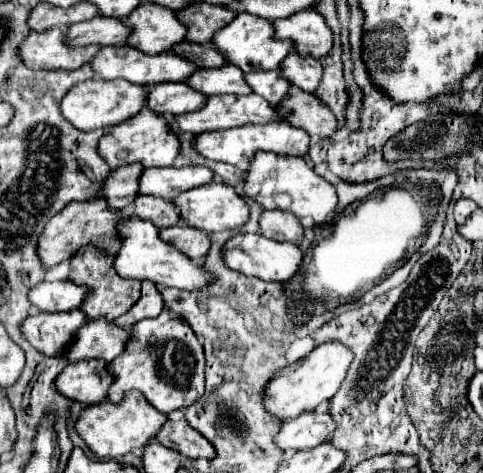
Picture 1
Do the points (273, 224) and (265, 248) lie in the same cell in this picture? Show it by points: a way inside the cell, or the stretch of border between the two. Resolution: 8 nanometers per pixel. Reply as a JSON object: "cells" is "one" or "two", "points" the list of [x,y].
{"cells":"two","points":[[259,235],[267,237],[268,239],[273,239],[274,241],[298,244]]}

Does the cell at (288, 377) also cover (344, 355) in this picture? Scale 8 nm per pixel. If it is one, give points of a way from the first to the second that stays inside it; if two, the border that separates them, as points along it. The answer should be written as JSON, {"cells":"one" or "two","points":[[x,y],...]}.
{"cells":"one","points":[[318,375]]}

